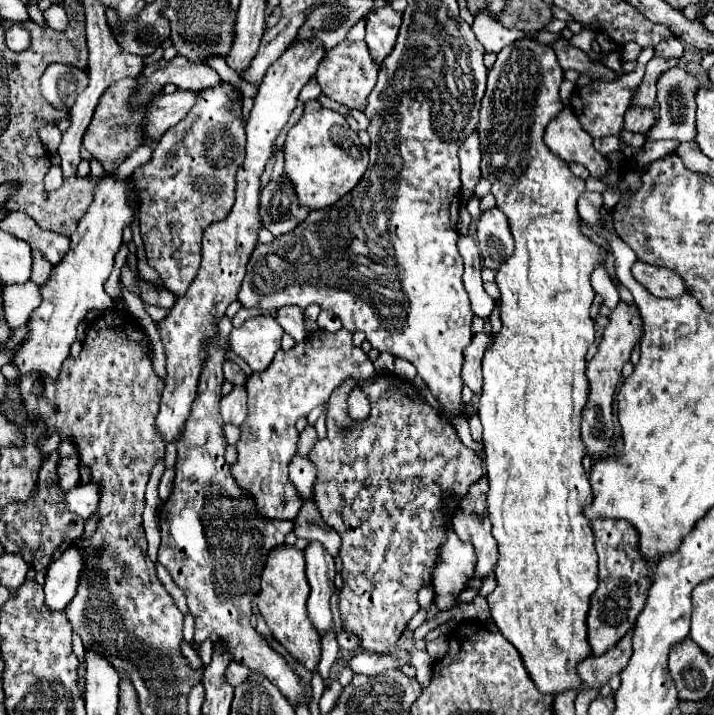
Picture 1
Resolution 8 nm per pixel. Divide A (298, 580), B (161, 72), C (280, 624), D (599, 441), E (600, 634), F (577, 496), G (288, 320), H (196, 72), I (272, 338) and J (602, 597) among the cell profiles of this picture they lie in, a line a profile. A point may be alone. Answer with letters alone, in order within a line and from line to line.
A C
B H
D
E J
F
G
I

